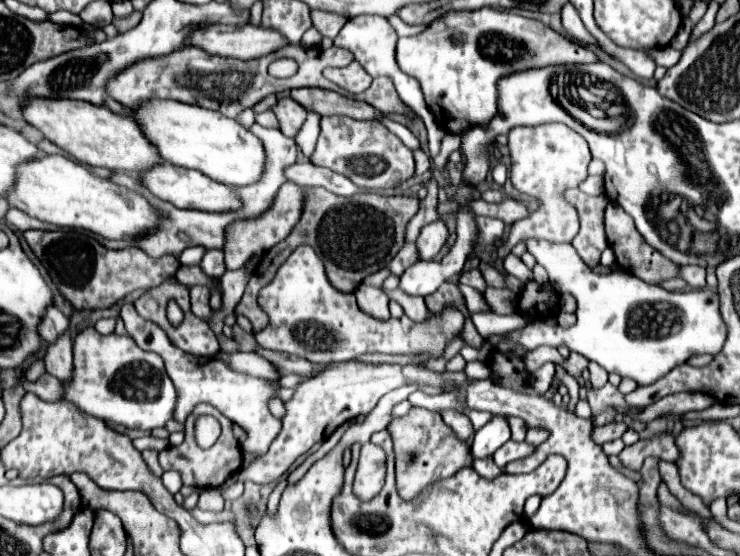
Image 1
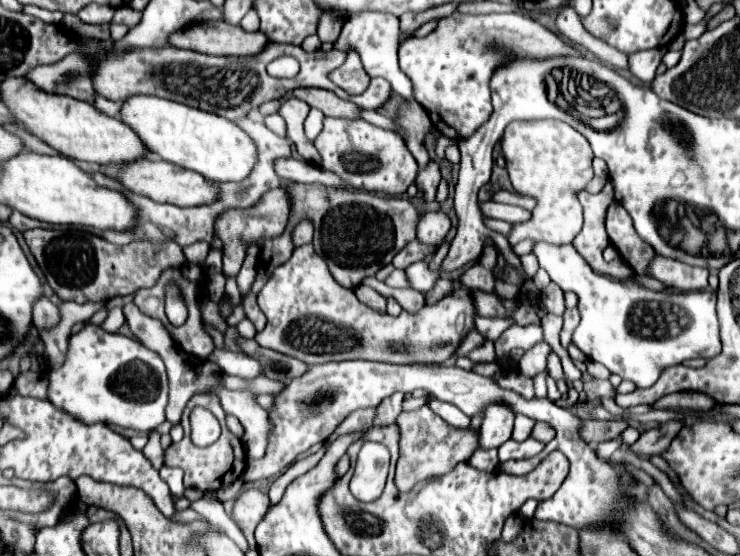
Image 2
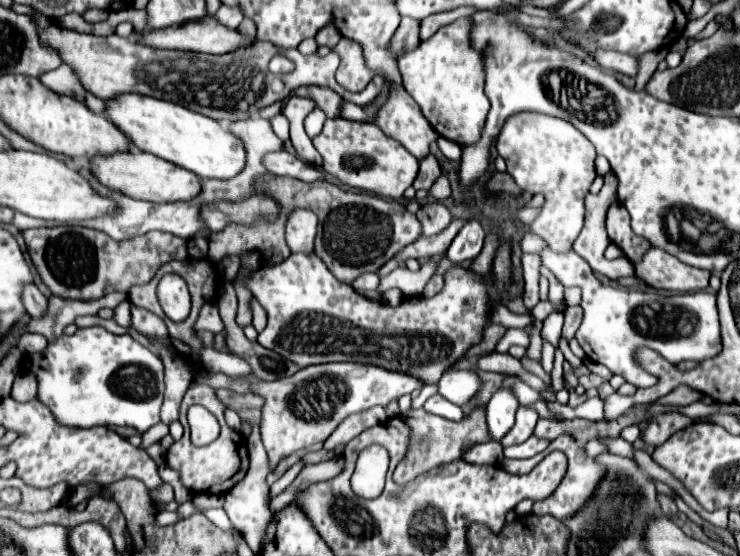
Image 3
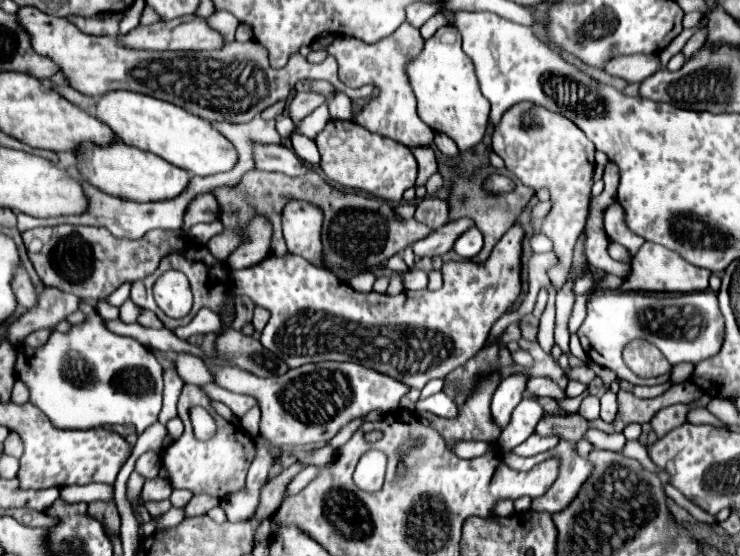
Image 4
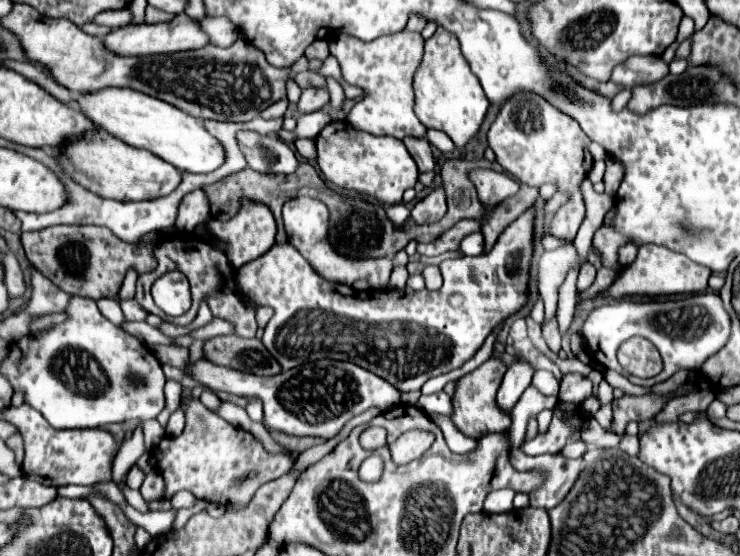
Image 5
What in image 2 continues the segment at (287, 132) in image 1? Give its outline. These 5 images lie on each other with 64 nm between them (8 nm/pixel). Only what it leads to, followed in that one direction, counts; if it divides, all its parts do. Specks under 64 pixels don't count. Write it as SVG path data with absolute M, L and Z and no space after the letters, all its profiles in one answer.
M294 96L286 98L278 110L278 114L286 120L286 126L288 126L288 138L294 142L298 154L308 160L310 164L320 164L320 154L318 152L310 152L312 144L308 142L306 134L304 134L304 120L310 112L310 106Z

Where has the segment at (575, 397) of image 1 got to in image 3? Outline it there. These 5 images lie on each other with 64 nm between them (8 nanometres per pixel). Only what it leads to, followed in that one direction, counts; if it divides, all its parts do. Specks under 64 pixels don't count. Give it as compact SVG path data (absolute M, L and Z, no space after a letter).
M542 340L542 366L546 372L552 370L552 362L554 362L554 346L548 340Z

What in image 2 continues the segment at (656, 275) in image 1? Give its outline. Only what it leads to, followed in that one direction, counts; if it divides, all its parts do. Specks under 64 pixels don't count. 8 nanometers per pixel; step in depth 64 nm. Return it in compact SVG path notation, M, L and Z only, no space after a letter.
M612 202L606 216L606 232L610 236L612 246L618 248L624 262L634 268L636 274L646 274L646 268L654 256L654 250L648 242L644 242L634 226L630 214L624 210L622 204Z

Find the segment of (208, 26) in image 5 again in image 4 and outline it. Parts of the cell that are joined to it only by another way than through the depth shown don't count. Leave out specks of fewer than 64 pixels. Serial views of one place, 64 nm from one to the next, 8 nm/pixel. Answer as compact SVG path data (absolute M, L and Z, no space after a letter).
M216 12L216 14L208 16L206 20L208 20L210 28L214 28L216 32L220 32L224 44L234 42L234 32L238 28L238 20L232 14L228 14L228 12Z

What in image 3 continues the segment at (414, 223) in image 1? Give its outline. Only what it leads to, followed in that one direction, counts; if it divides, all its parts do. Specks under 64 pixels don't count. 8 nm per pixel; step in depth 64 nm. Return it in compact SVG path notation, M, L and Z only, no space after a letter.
M428 154L420 160L420 172L414 180L414 188L424 188L424 190L430 190L430 186L434 184L434 180L440 176L440 166L438 166L438 160Z

